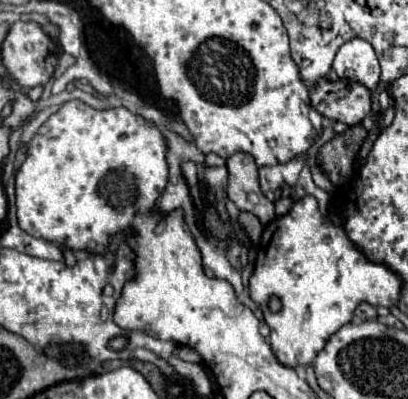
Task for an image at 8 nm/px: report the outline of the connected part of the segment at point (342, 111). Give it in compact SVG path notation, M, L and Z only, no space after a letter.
M323 79L311 93L311 105L327 119L357 125L371 115L371 91L351 79Z

